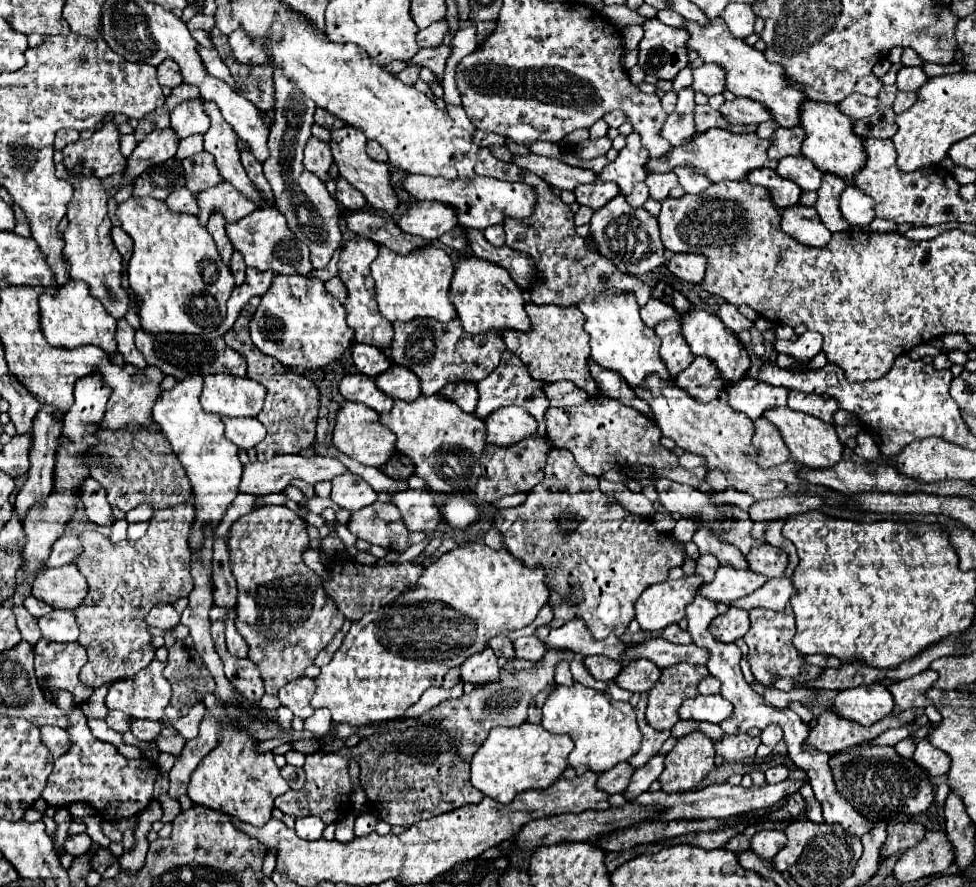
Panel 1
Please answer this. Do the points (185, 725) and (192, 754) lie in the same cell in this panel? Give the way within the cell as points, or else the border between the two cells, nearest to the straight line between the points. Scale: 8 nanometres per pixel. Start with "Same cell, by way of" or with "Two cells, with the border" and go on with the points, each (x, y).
Two cells, with the border (186, 740), (194, 739), (199, 734), (199, 727), (206, 712)

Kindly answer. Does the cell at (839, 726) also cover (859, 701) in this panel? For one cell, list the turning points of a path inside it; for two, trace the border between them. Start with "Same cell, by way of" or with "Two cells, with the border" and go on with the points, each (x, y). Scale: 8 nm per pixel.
Two cells, with the border (832, 706), (841, 717), (851, 719), (851, 721), (856, 721), (856, 724), (864, 726), (874, 725), (879, 719), (894, 712)

